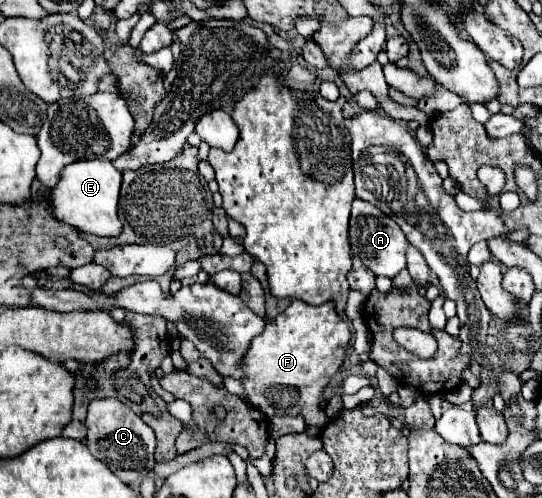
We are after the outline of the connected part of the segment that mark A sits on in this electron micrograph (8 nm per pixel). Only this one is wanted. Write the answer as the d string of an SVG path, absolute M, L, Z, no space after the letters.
M354 199L352 203L352 215L350 215L350 249L352 255L358 257L368 271L372 271L376 277L384 275L388 279L394 279L404 267L406 267L406 249L410 247L406 235L402 229L380 209L374 205Z

